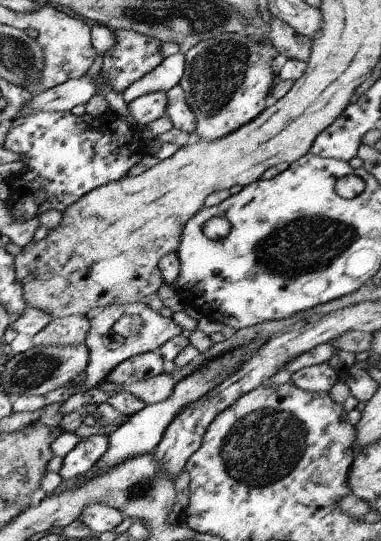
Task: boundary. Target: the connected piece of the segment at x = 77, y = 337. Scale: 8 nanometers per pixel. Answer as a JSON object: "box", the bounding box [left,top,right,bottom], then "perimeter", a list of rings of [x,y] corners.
{"box":[31,315,89,348],"perimeter":[[[70,315],[54,318],[31,338],[35,347],[55,346],[64,348],[83,344],[89,329],[87,316]]]}

